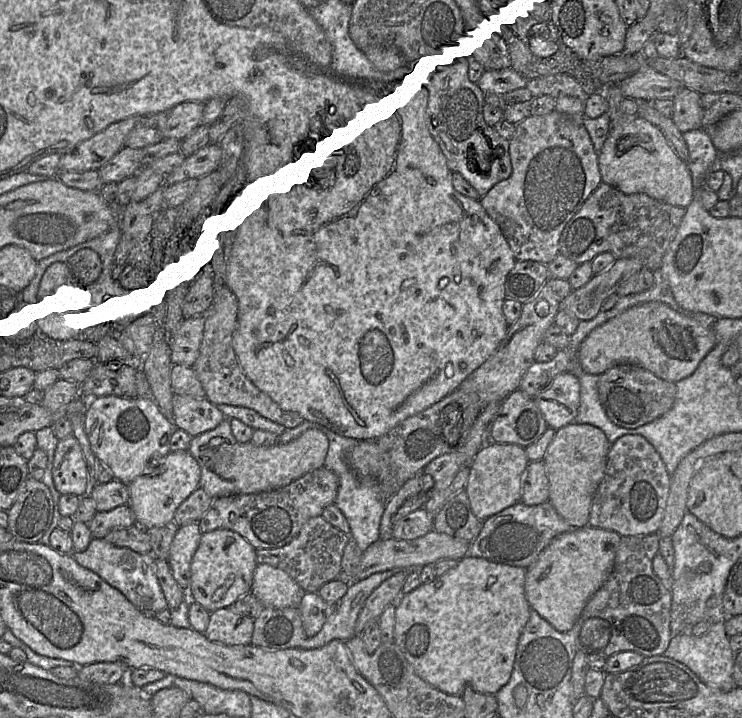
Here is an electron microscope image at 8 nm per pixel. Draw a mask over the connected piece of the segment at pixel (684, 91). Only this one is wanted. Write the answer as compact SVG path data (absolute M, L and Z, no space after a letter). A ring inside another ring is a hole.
M683 87L672 100L671 119L680 132L683 133L701 127L703 108L698 92Z

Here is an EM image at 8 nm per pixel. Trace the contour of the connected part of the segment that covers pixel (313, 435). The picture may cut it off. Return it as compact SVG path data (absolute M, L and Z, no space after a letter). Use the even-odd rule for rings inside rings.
M225 419L216 428L192 437L188 451L197 461L201 470L199 487L215 499L231 495L268 492L287 486L308 472L323 467L328 446L327 436L319 429L309 429L287 444L277 443L271 447L259 447L251 442L242 444L237 442L233 436L229 419Z

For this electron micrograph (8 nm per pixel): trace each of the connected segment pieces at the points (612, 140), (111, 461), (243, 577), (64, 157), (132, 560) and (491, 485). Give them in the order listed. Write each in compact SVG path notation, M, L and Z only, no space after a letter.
M619 110L616 112L616 117L613 119L613 126L611 127L611 121L610 121L610 131L603 144L601 151L598 153L598 163L599 163L600 174L602 177L602 182L615 187L624 194L644 193L649 197L656 199L658 201L683 208L688 207L693 199L694 188L692 183L692 176L688 169L687 163L678 157L678 155L674 152L674 150L664 137L663 133L656 126L654 126L646 119L638 116L637 114L631 115L630 117L620 117Z
M116 395L91 398L85 414L85 432L96 458L112 472L115 480L129 484L143 474L153 456L166 456L176 427L150 396L127 398Z
M216 529L202 533L199 546L191 562L188 597L210 613L221 608L232 608L240 597L251 592L257 566L256 549L237 532Z
M132 116L115 122L68 152L60 154L60 170L72 172L99 170L125 147L128 134L142 118L143 116Z
M93 538L83 552L72 552L75 561L87 568L109 585L119 590L135 607L145 614L152 615L168 608L164 593L156 575L156 557L140 554L127 547L117 547L105 539Z
M488 442L474 457L465 487L471 509L481 521L521 501L522 482L530 460L525 448L517 444Z

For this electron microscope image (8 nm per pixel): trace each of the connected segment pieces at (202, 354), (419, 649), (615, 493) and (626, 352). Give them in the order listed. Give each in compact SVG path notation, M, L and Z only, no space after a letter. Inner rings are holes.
M221 285L214 290L213 301L204 313L203 339L197 360L193 364L197 378L213 404L233 405L250 408L261 416L283 425L286 429L299 426L304 419L296 412L284 411L269 395L258 389L243 372L233 348L233 335L237 327L238 300L234 292Z
M465 556L457 565L430 583L424 583L392 604L396 608L394 643L415 672L434 688L462 695L467 688L495 695L512 675L520 635L531 607L525 595L526 568Z
M623 435L608 452L605 475L591 503L589 526L614 531L621 537L657 533L669 488L670 476L654 447L641 435Z
M648 302L593 329L579 347L578 360L583 371L589 374L601 375L616 365L634 364L676 383L691 376L716 343L712 328L703 327L664 303Z

